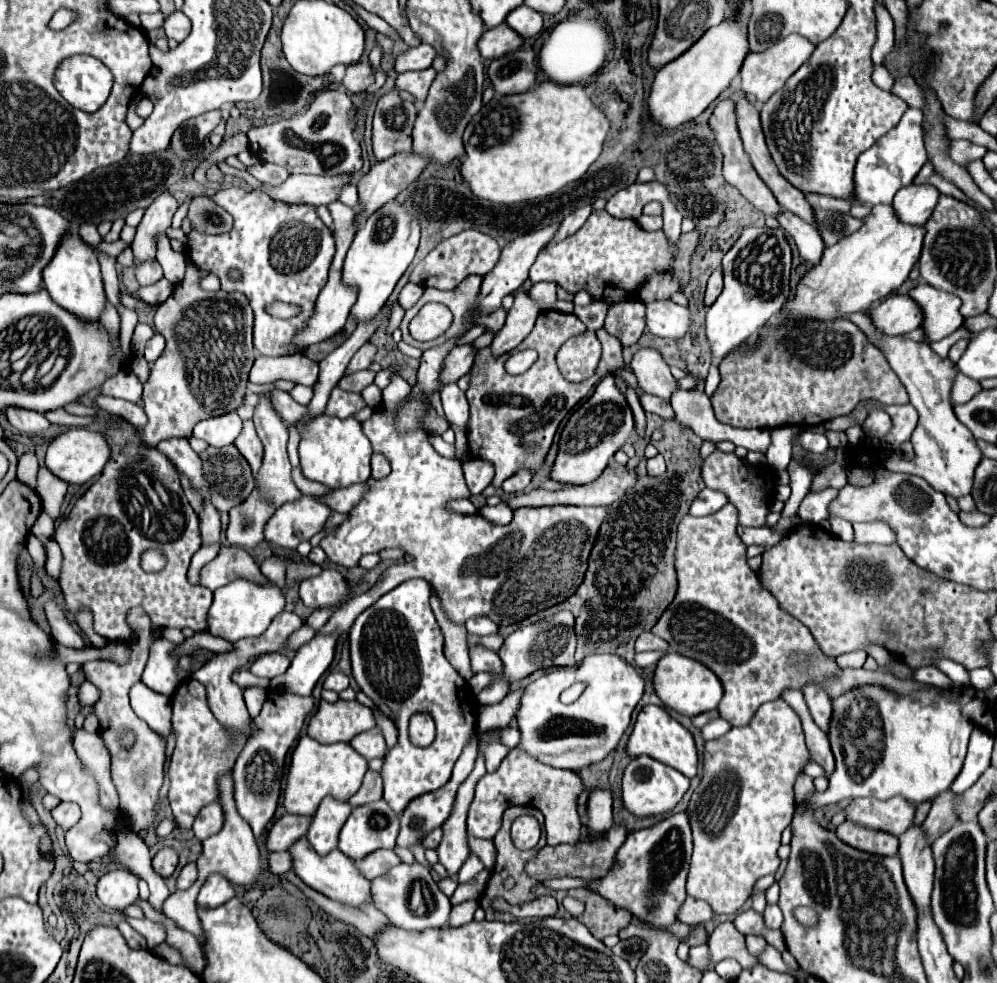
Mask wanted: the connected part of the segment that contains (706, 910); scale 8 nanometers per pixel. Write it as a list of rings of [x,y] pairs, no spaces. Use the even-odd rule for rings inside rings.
[[[686,897],[686,901],[680,905],[678,911],[678,921],[686,925],[706,925],[708,921],[714,919],[714,911],[708,907],[708,903],[696,899],[696,897]]]

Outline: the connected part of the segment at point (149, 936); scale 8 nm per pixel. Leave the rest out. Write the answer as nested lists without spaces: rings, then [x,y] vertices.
[[[127,918],[127,922],[143,935],[147,940],[148,949],[152,950],[154,947],[158,947],[164,939],[166,939],[166,933],[164,933],[164,927],[160,927],[158,923],[150,921],[148,918],[143,919]]]

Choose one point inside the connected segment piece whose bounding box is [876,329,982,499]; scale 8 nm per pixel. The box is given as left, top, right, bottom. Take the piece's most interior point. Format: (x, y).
(946, 453)

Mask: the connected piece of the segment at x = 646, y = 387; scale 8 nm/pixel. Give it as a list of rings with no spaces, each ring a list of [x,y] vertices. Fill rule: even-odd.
[[[640,347],[632,357],[630,369],[638,379],[638,387],[650,395],[670,399],[672,391],[678,389],[670,367],[654,347]]]

